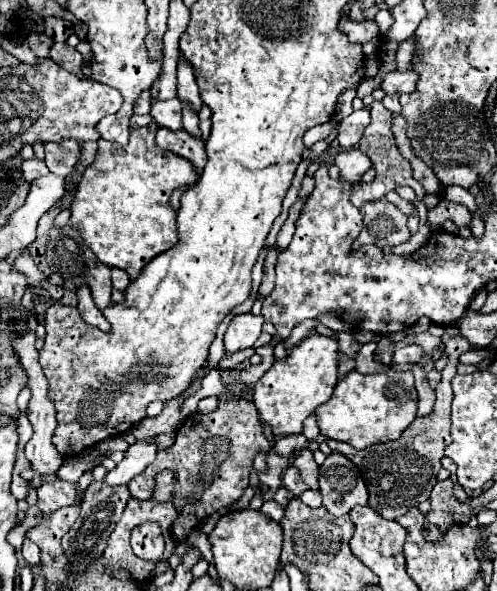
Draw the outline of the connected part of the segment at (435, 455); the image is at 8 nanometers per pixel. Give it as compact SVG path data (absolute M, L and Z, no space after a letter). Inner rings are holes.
M447 326L445 330L451 336L451 340L445 342L445 352L447 352L449 360L441 372L443 380L435 388L437 400L435 400L435 406L433 406L429 416L415 418L413 424L409 426L409 430L405 430L399 440L387 442L387 444L375 444L375 446L363 448L359 452L355 448L351 448L349 444L327 440L331 450L343 452L351 462L355 462L355 466L359 468L359 472L365 480L365 486L369 490L369 502L367 502L369 508L377 510L377 514L381 514L385 520L397 520L407 510L419 506L423 500L429 498L429 494L437 482L437 472L441 470L443 450L451 442L451 436L449 436L451 378L457 374L459 356L469 350L469 342L459 334L457 326Z

